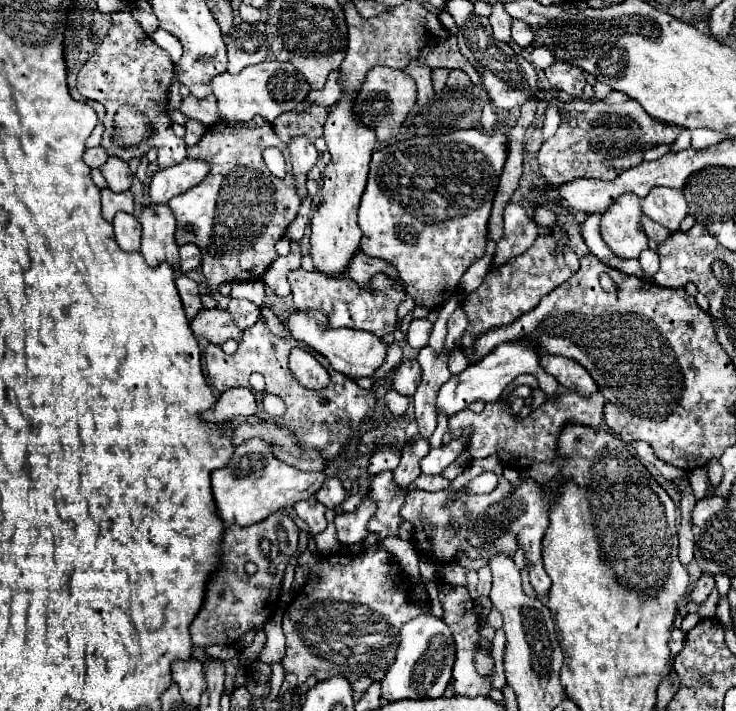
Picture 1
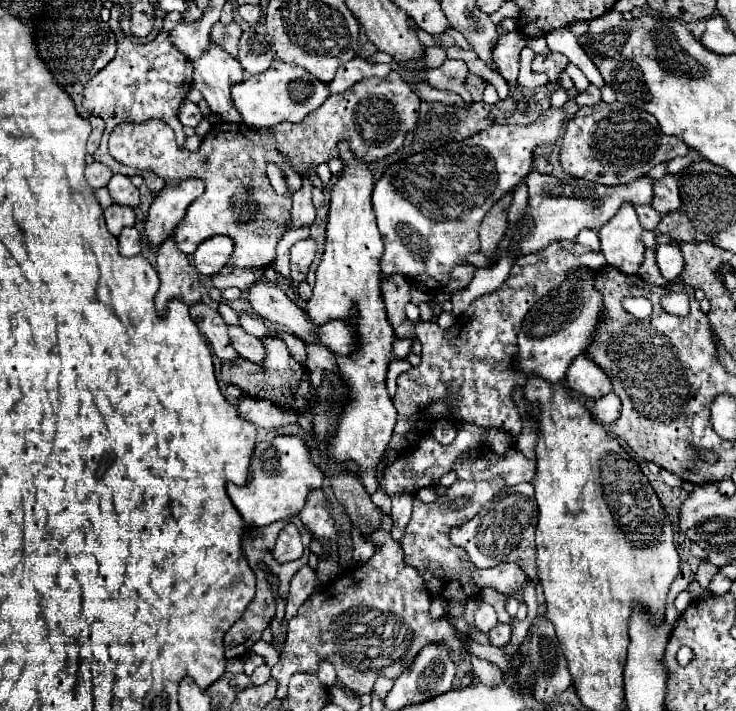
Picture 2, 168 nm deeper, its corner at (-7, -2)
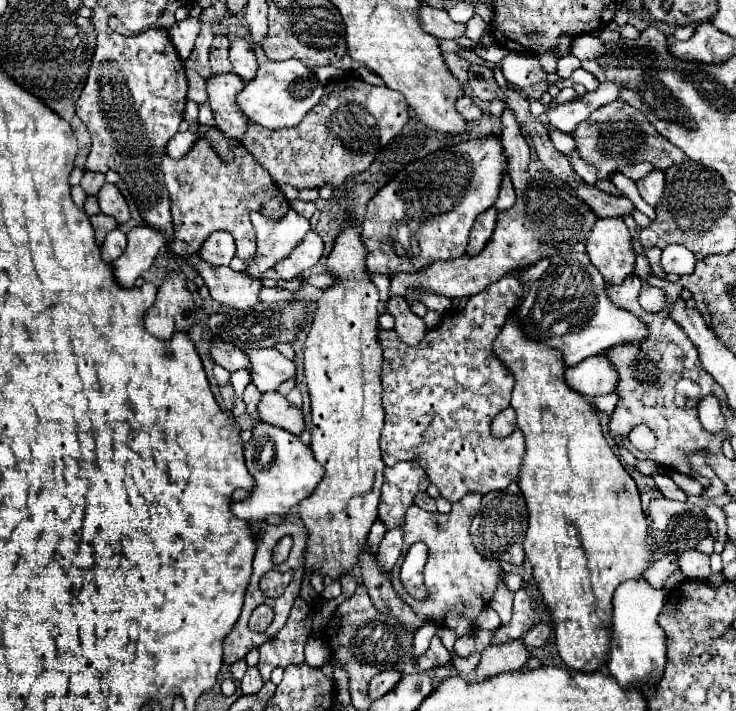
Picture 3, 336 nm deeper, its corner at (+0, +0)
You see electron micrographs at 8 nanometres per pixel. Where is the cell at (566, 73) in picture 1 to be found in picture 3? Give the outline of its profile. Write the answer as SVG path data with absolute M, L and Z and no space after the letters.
M509 52L501 62L501 72L505 76L507 82L511 82L517 88L525 88L525 86L535 86L539 82L545 84L555 84L557 82L557 74L547 74L543 72L539 60L531 54L517 54L517 52Z

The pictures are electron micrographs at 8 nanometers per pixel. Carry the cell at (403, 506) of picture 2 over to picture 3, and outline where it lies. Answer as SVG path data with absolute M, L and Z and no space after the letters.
M401 528L389 530L377 552L377 564L385 574L389 574L393 570L393 566L399 562L401 546L403 546L403 530Z

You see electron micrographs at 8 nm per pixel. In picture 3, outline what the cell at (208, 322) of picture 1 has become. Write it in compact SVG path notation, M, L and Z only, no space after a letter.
M257 348L257 350L245 350L253 364L253 384L261 392L277 390L277 386L285 380L291 380L297 376L297 368L291 360L281 356L275 348Z

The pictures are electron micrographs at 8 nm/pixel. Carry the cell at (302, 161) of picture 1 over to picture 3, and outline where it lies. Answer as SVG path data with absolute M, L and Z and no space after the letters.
M289 210L281 220L269 220L253 212L251 222L257 232L257 252L253 262L245 264L245 274L251 278L263 278L263 274L283 260L311 230L309 220L295 210Z

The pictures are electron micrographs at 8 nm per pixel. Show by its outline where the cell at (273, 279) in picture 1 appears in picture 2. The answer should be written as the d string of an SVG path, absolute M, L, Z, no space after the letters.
M300 240L292 246L292 252L290 252L290 278L292 282L298 286L300 282L306 280L306 274L308 274L308 268L314 260L314 240Z

